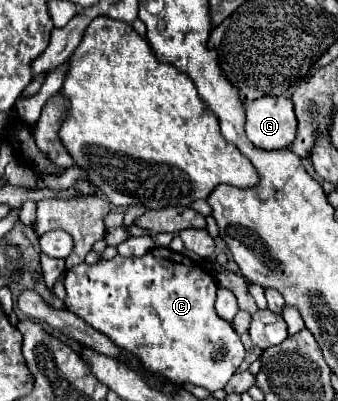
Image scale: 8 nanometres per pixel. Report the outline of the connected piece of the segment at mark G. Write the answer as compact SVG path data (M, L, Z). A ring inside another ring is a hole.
M263 96L259 100L253 100L245 112L245 132L257 148L279 150L287 148L295 140L297 118L291 98Z

